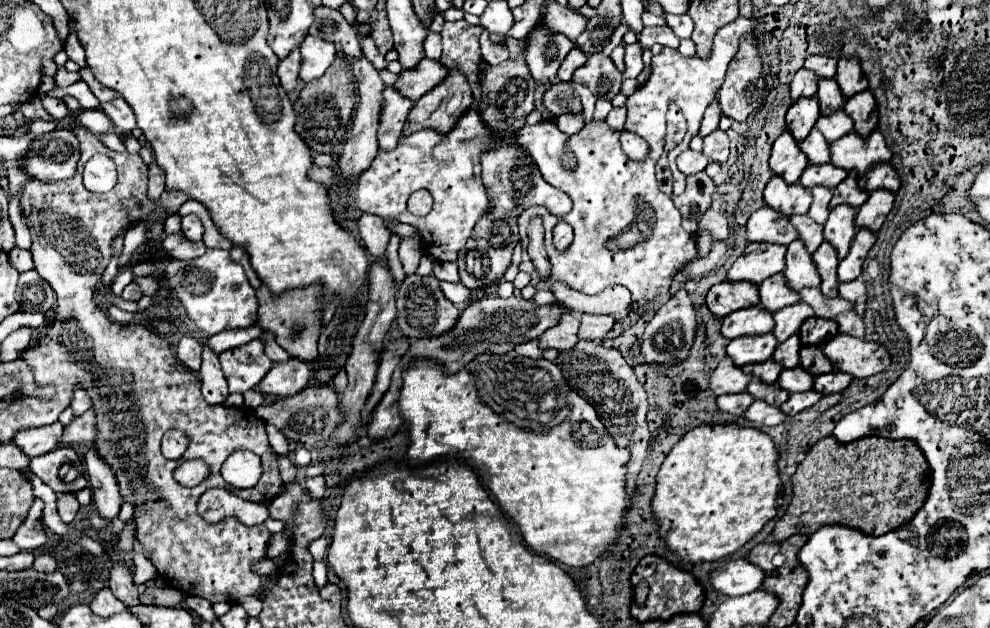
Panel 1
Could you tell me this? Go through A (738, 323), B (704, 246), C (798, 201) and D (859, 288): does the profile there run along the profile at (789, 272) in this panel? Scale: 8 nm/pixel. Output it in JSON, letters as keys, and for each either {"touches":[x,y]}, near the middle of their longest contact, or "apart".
{"A":"apart","B":"apart","C":"apart","D":"apart"}

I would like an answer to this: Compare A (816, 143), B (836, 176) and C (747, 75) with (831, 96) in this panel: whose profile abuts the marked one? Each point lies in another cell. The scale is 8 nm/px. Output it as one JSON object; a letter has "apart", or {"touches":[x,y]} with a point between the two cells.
{"A":"apart","B":"apart","C":"apart"}

